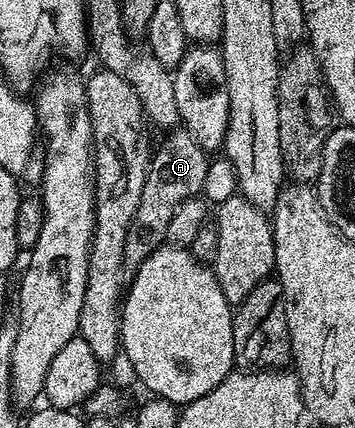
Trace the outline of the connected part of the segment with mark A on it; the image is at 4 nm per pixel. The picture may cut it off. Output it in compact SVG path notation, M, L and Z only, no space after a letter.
M174 129L165 137L162 144L153 148L150 168L144 181L144 193L140 193L140 205L132 213L132 225L128 225L128 237L124 237L123 272L133 273L156 248L166 243L168 224L172 213L180 207L185 199L202 195L204 177L208 173L210 159L208 152L196 145L196 137L184 129Z

